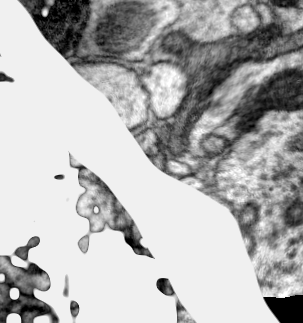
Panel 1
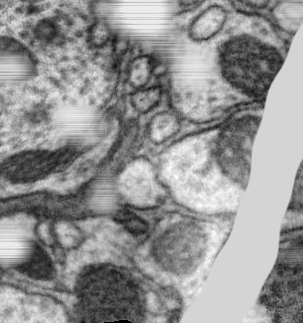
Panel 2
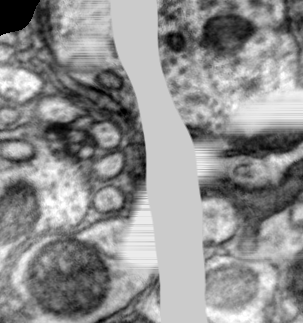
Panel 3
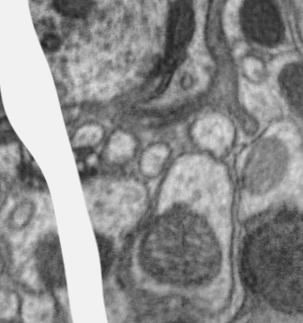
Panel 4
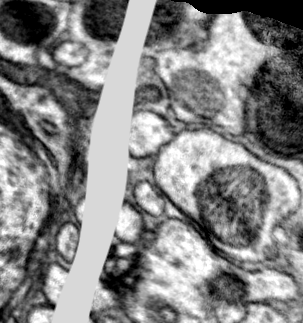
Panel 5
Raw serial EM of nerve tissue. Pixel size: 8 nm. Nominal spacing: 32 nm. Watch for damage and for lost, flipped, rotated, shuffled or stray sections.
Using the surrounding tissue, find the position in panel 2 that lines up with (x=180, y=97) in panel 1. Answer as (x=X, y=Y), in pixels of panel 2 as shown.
(x=118, y=178)

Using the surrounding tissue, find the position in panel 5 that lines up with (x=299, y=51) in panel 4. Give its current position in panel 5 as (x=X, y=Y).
(x=74, y=2)

